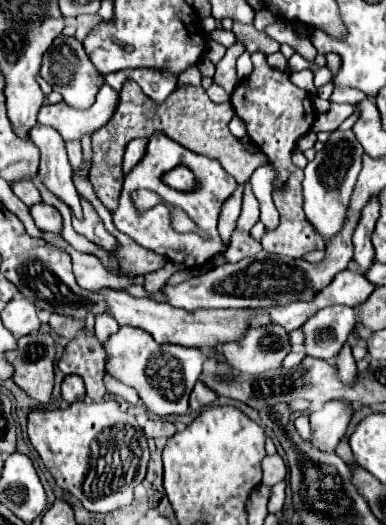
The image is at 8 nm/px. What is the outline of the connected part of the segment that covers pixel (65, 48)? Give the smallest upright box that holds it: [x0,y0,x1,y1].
[41,35,105,109]

